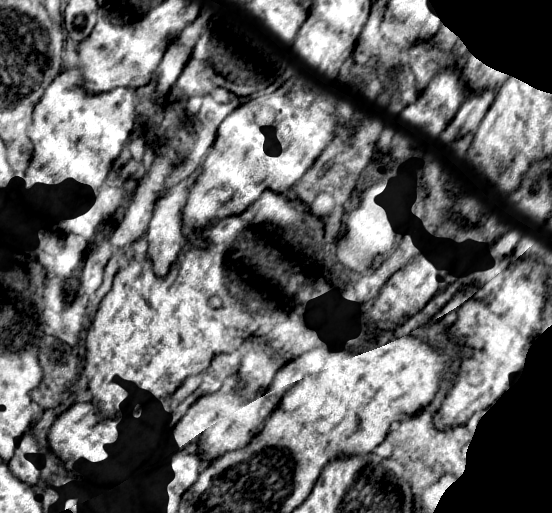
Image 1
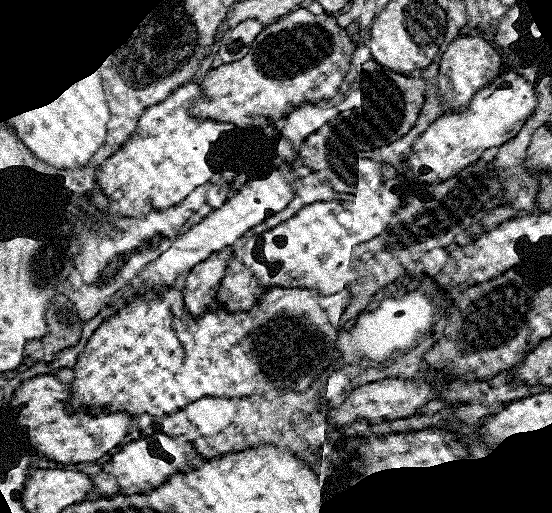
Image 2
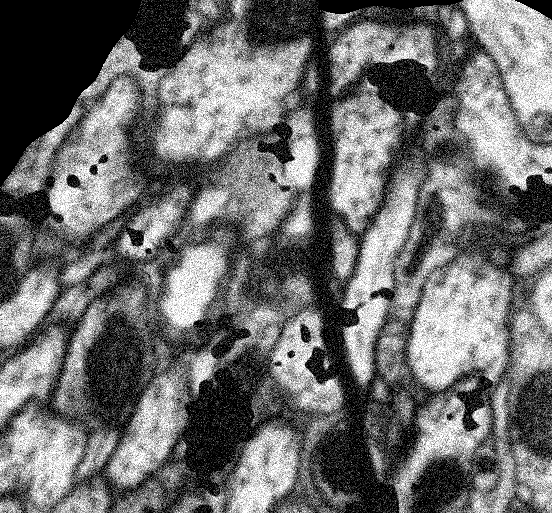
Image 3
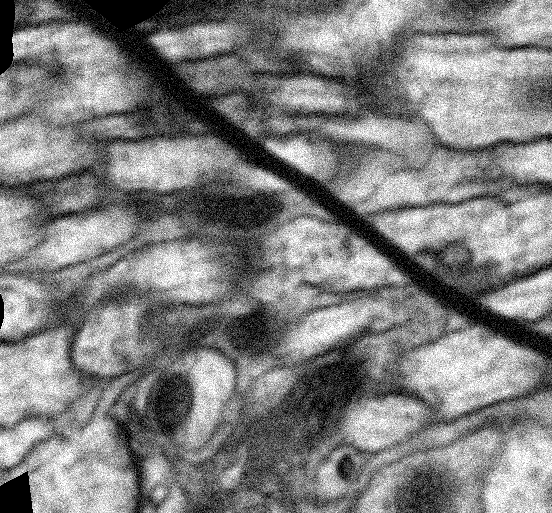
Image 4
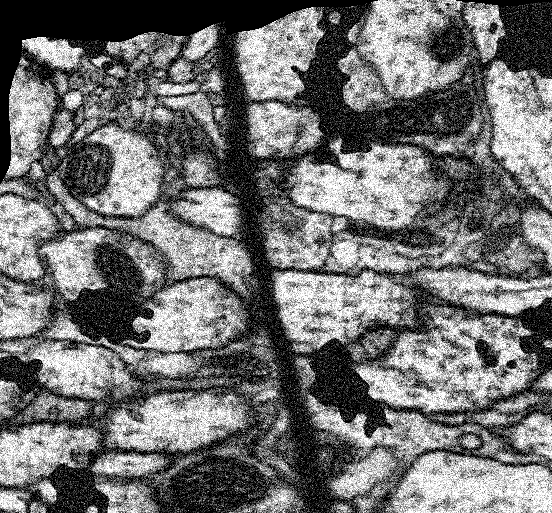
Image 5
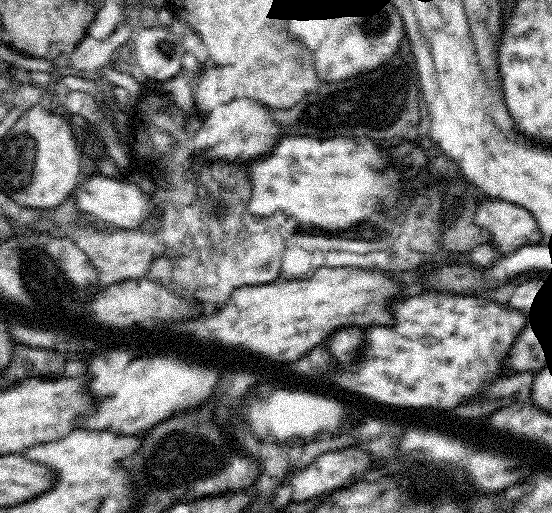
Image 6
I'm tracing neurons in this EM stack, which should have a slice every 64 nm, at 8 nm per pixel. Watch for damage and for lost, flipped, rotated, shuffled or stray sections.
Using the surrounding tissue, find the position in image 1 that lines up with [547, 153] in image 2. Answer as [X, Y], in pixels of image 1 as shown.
[399, 39]

